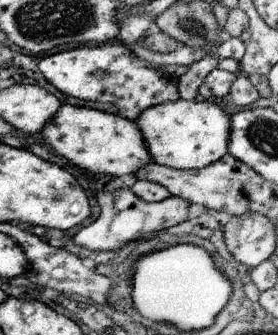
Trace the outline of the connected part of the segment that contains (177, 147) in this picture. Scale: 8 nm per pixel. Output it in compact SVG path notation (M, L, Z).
M180 98L152 106L136 118L135 122L143 133L152 161L175 170L198 170L218 161L228 151L231 118L217 104L218 100L214 98L198 98L190 101Z

